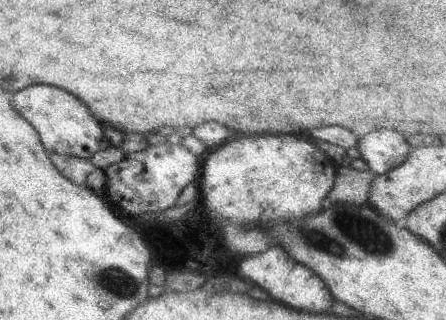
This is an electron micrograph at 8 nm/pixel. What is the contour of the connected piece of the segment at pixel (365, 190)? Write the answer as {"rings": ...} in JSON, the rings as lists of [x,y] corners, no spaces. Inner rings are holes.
{"rings":[[[338,166],[333,190],[327,196],[328,203],[341,202],[363,206],[368,204],[370,190],[376,175],[370,170],[358,171]]]}

